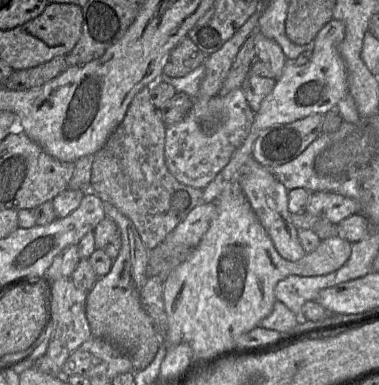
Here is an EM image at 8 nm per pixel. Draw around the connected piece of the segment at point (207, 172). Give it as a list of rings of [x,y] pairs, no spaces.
[[[242,88],[217,94],[209,100],[194,98],[182,121],[166,125],[165,161],[169,172],[182,184],[203,191],[243,144],[253,124],[254,114]]]

